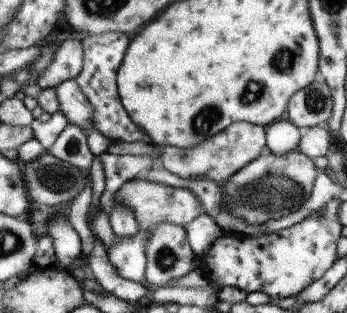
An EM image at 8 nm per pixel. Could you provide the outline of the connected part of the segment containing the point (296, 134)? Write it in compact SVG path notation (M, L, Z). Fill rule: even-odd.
M282 117L280 121L274 121L266 129L266 151L274 155L286 155L294 151L294 147L300 143L302 129L298 129L292 121Z

